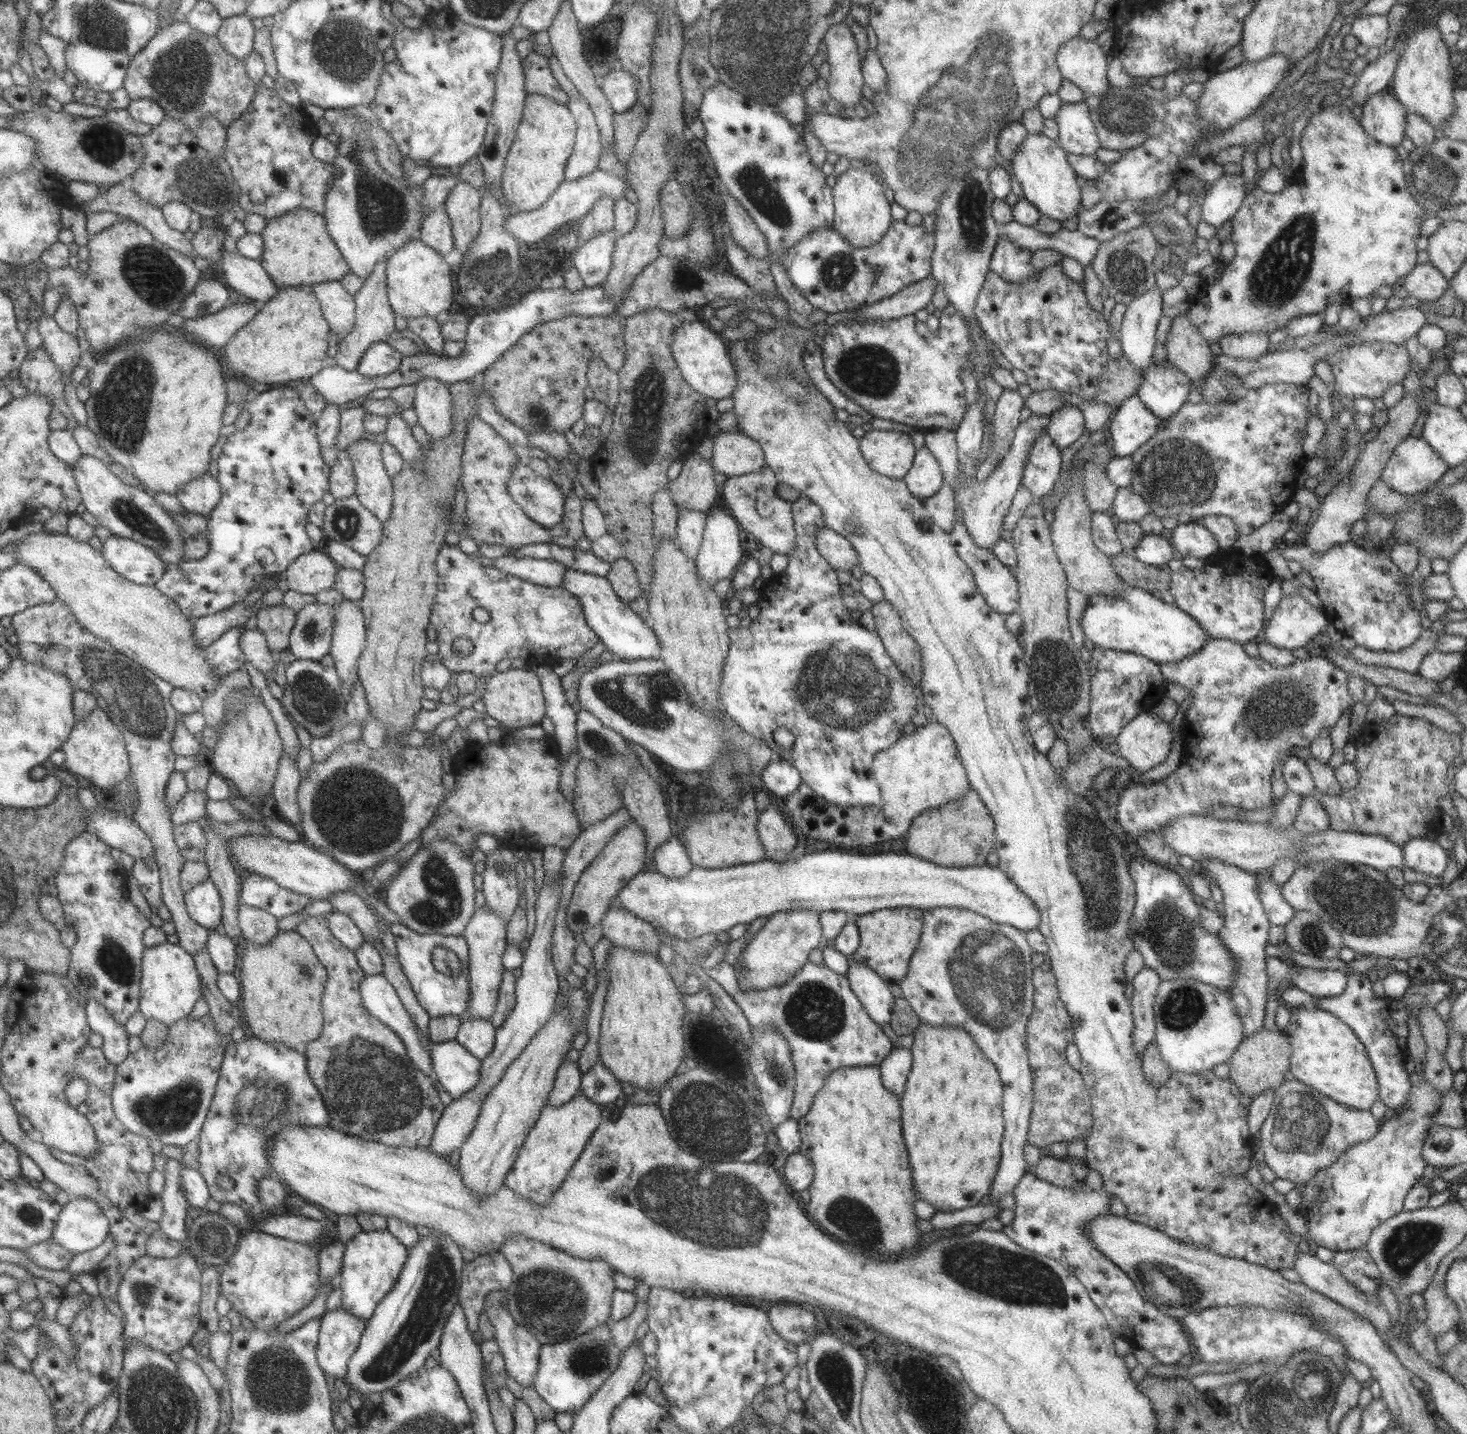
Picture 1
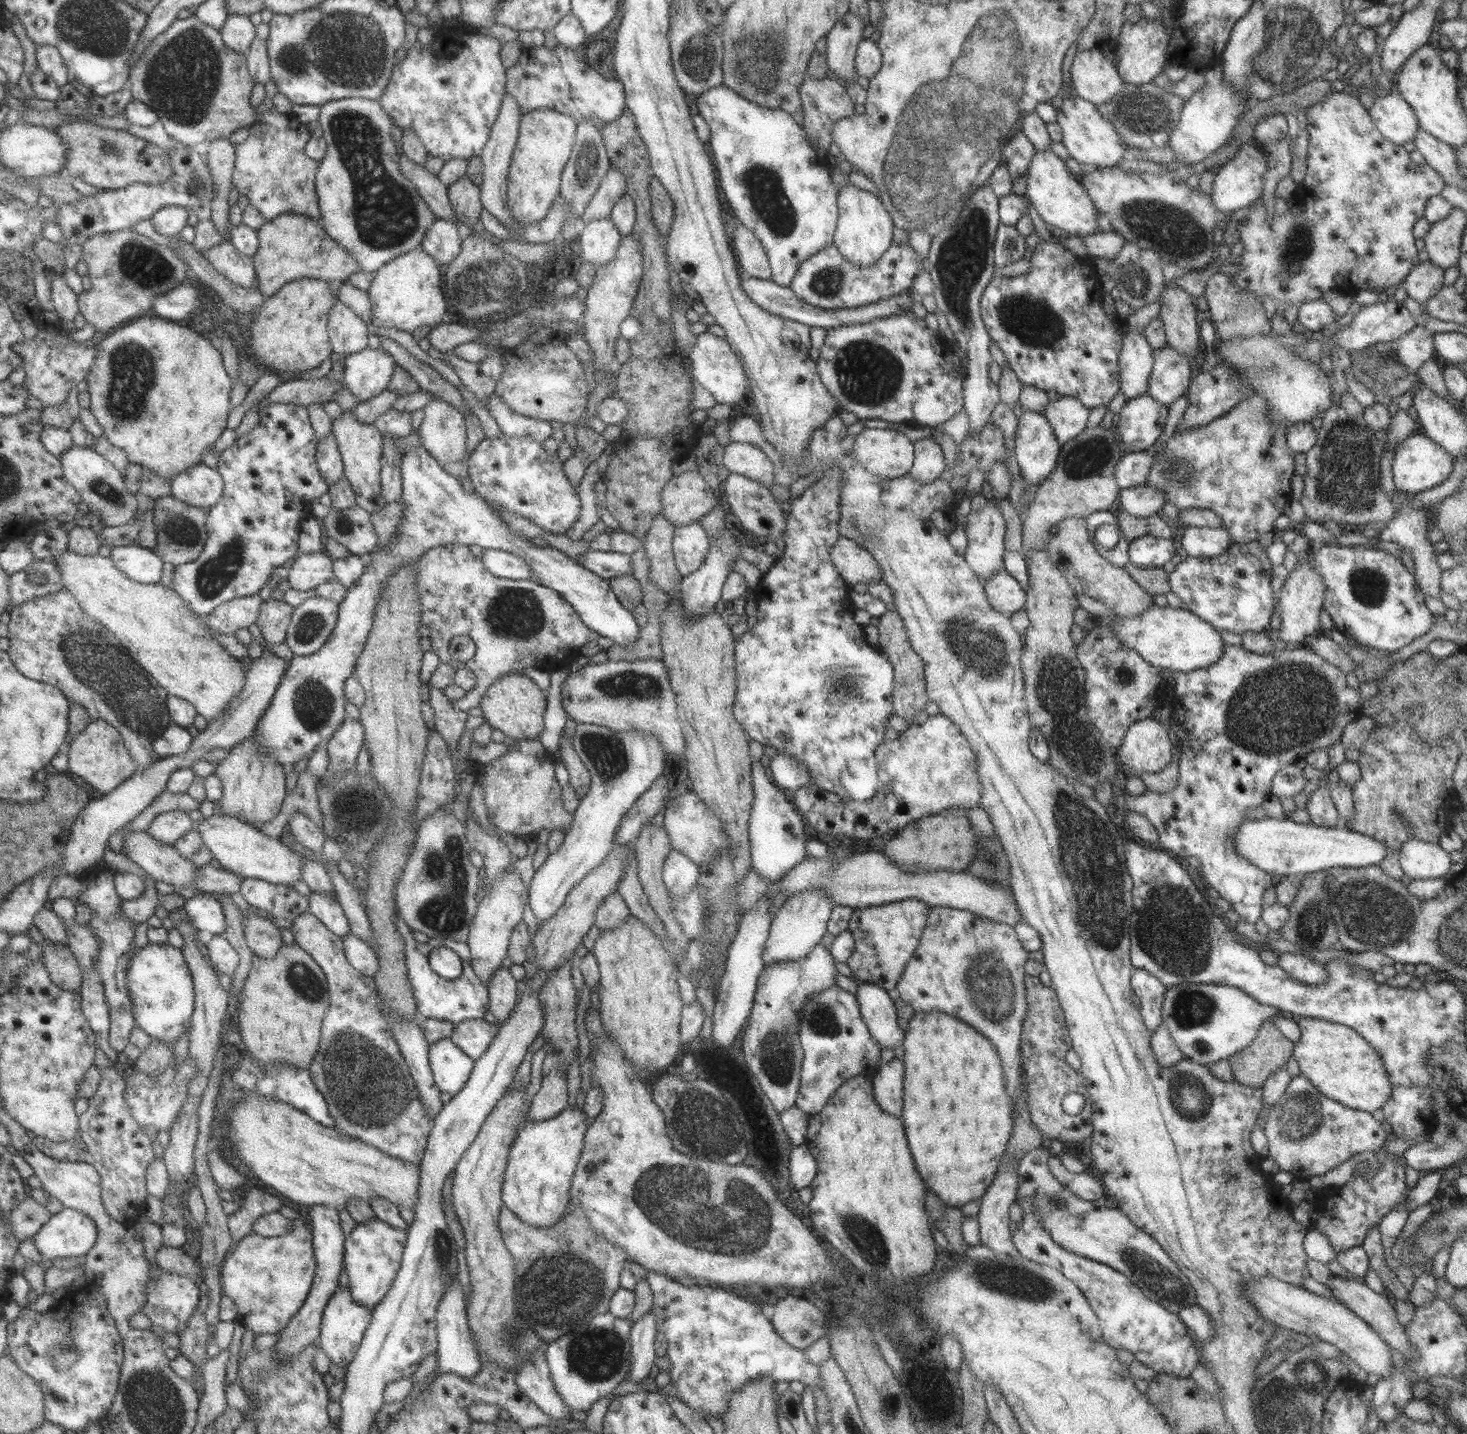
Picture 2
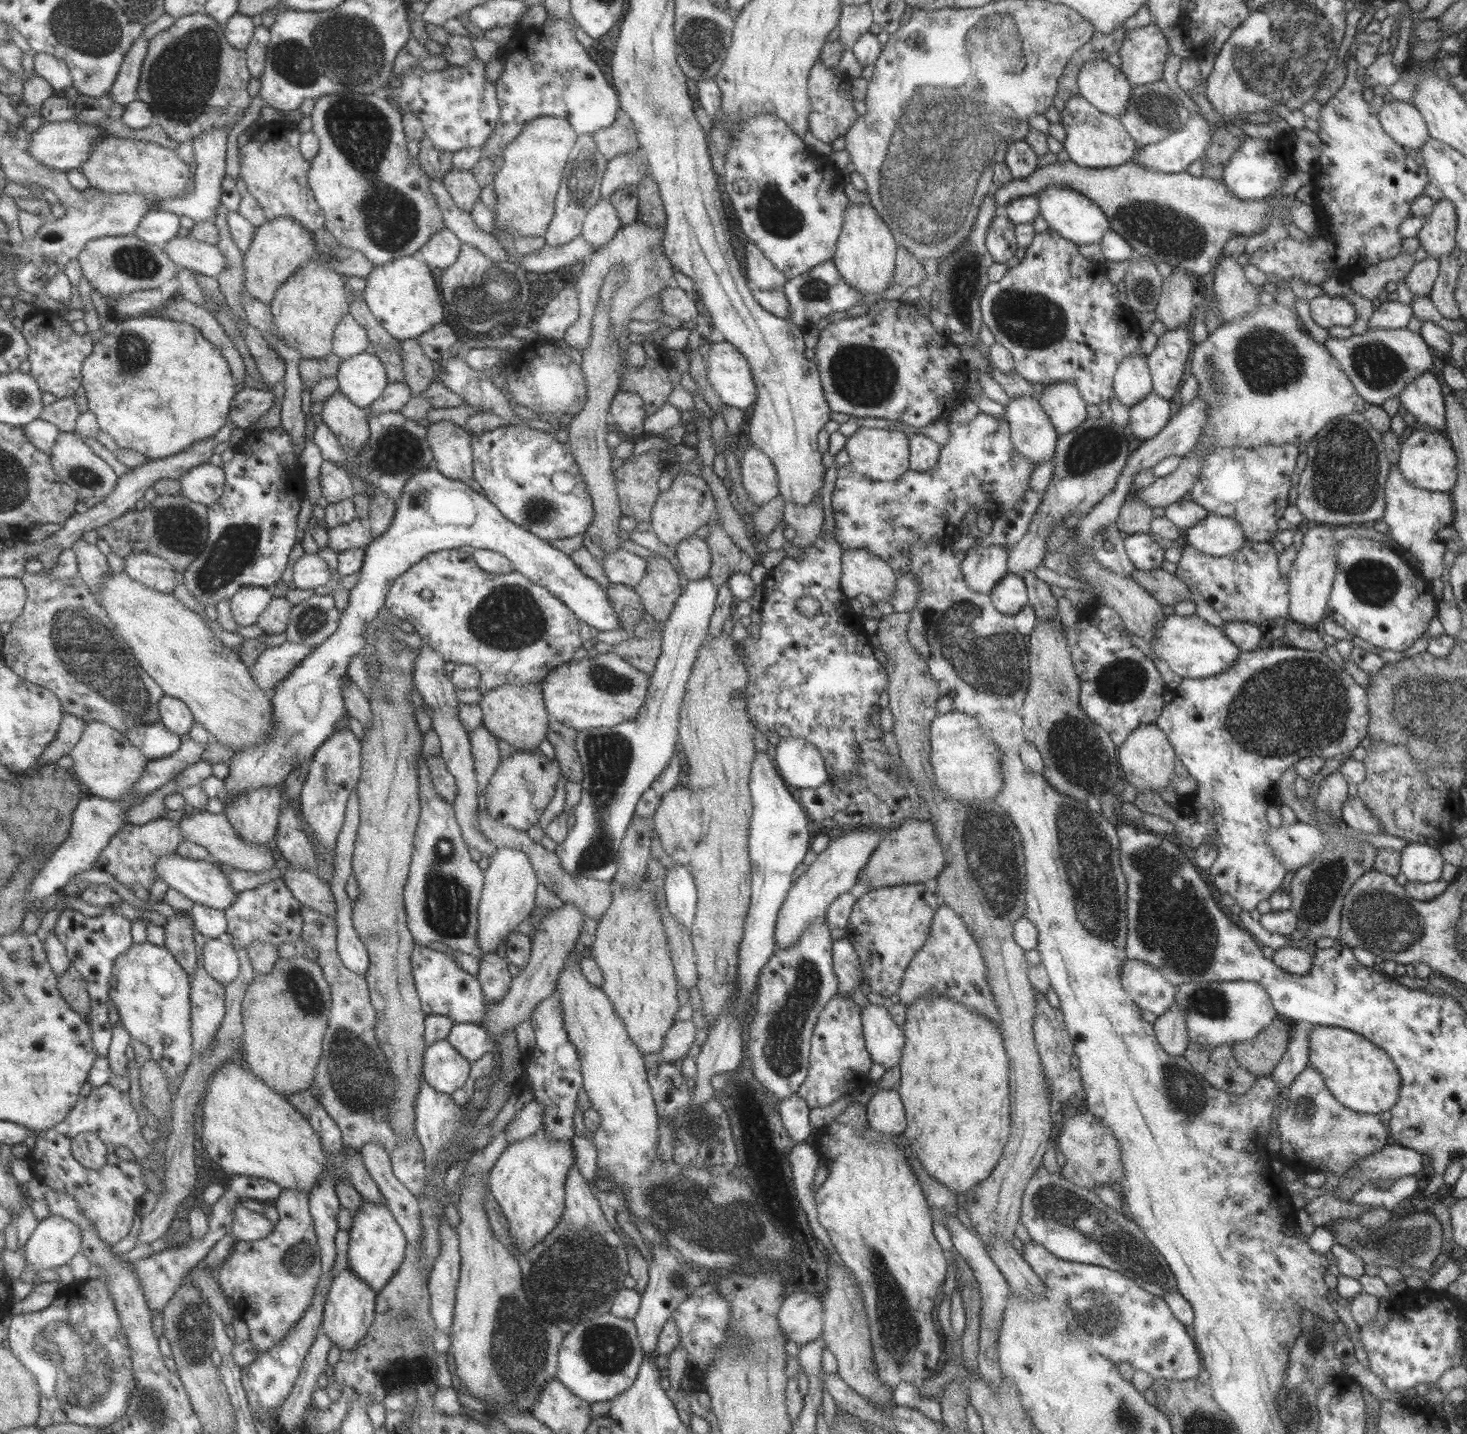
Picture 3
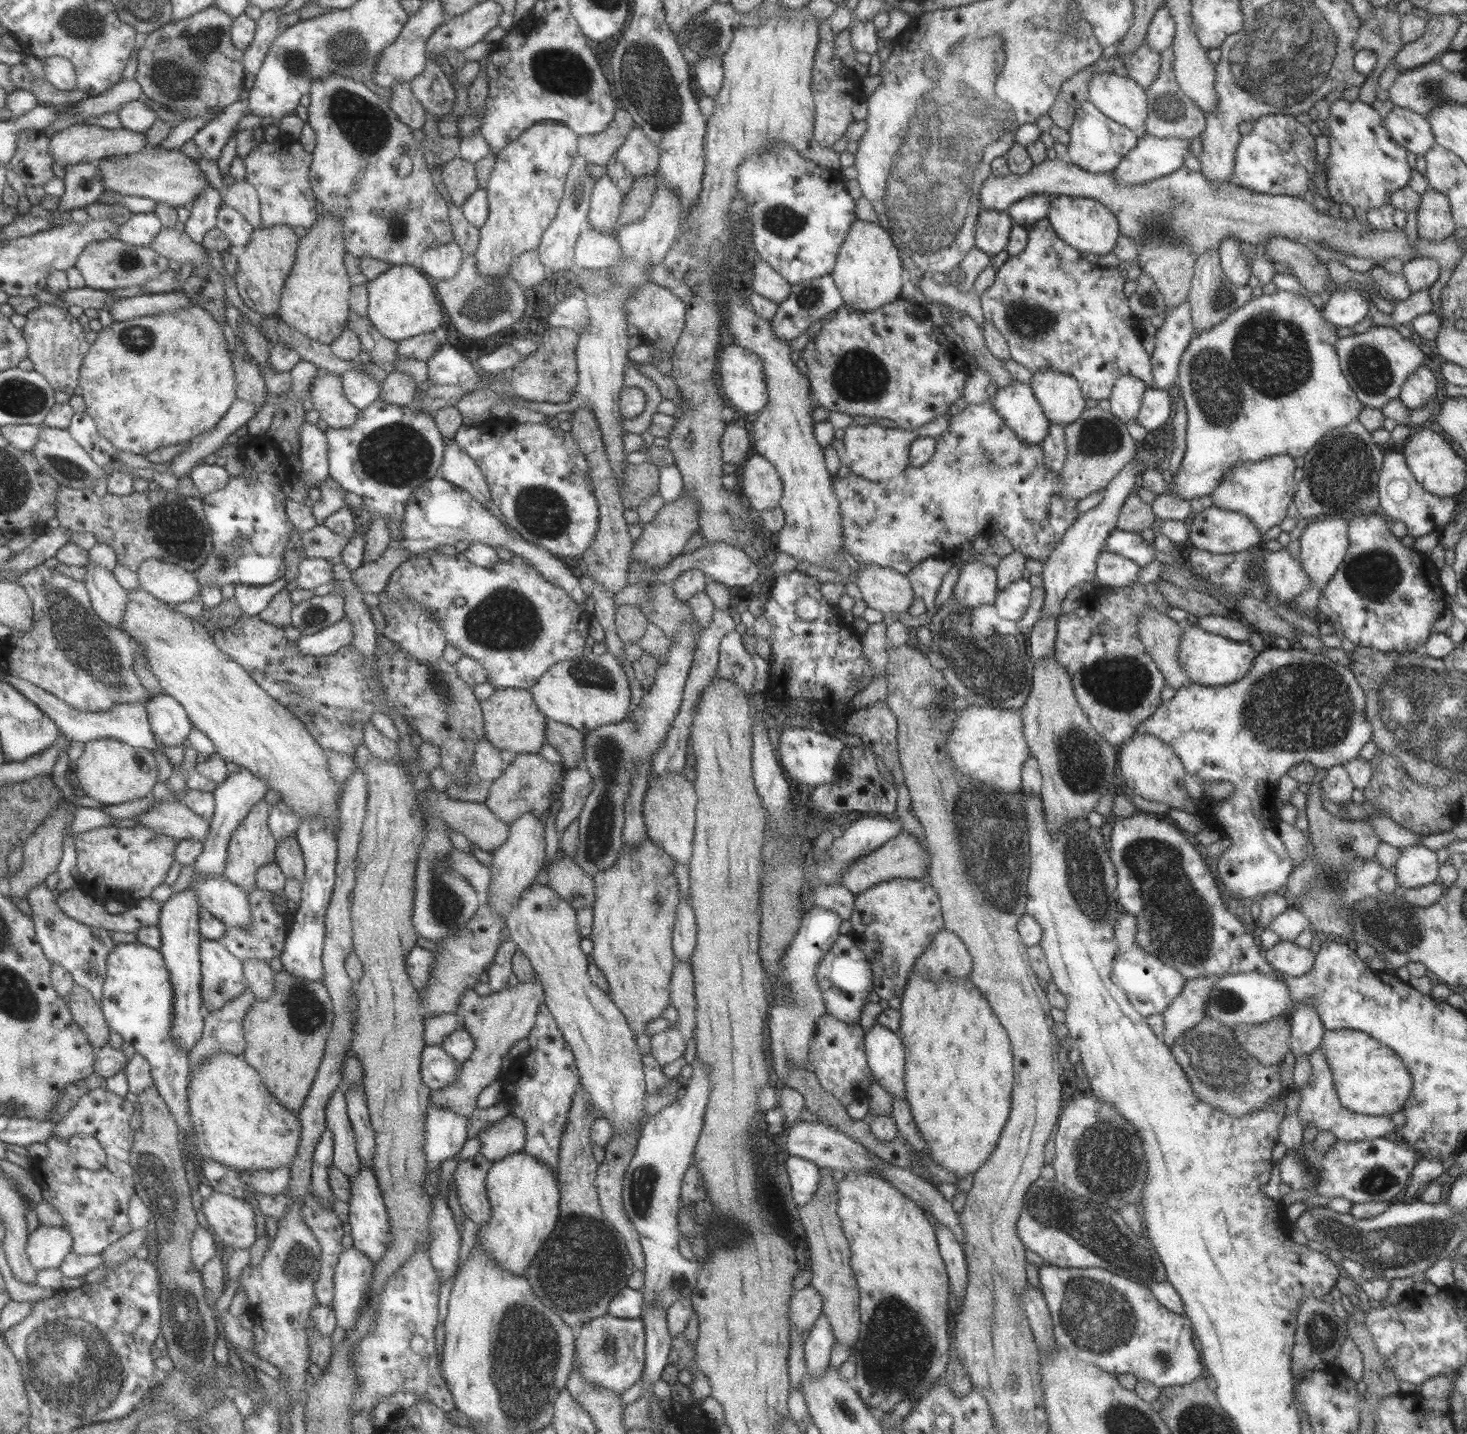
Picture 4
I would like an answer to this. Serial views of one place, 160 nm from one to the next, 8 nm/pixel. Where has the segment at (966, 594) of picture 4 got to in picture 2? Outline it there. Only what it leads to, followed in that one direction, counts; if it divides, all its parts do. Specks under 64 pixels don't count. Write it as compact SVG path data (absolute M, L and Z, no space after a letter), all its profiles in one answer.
M995 498L987 499L983 509L970 511L964 528L968 542L963 554L964 561L981 582L1004 568L1005 521L997 503Z

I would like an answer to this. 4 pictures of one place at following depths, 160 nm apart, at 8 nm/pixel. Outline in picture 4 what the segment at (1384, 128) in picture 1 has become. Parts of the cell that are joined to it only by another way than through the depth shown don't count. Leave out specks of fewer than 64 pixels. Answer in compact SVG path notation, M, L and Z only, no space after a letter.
M1394 106L1383 113L1384 126L1390 138L1407 153L1425 155L1434 144L1431 128L1424 116Z

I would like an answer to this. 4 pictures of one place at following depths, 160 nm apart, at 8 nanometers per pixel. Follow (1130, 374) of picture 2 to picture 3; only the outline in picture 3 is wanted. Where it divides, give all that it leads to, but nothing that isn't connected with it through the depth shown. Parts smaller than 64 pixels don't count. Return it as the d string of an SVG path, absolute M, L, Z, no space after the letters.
M1138 354L1124 358L1112 378L1114 396L1128 410L1152 391L1151 375L1144 358L1145 355Z

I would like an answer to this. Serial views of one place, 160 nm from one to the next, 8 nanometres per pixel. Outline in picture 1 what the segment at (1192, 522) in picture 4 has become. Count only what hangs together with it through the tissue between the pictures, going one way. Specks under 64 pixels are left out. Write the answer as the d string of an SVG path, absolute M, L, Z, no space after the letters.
M1177 523L1171 532L1171 546L1182 557L1208 558L1219 550L1215 537L1200 523Z

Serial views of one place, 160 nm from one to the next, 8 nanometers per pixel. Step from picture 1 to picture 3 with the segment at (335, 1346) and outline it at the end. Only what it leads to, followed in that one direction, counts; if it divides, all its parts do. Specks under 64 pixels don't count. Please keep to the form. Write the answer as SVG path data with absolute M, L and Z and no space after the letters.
M350 1266L334 1272L325 1297L320 1327L339 1350L355 1347L366 1335L374 1319L375 1297L376 1292L363 1283Z

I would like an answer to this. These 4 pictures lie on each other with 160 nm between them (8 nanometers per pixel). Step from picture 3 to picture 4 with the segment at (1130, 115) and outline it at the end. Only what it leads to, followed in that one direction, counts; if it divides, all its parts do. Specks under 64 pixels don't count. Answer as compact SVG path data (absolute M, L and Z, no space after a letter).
M1168 46L1158 56L1159 72L1153 82L1145 88L1147 101L1147 116L1145 119L1145 135L1159 139L1178 139L1191 141L1205 129L1206 113L1195 106L1195 103L1180 89L1172 71L1173 51Z

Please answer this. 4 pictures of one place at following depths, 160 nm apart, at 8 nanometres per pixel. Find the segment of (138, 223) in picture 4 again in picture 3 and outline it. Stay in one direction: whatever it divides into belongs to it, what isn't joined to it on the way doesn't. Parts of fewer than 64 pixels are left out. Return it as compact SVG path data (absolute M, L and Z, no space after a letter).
M154 209L140 220L135 234L145 244L161 245L173 238L179 228L177 215Z

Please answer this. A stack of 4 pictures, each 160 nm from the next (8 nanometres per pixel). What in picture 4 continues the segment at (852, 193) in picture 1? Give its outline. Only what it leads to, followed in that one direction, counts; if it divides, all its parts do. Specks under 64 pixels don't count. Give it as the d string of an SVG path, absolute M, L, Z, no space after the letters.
M856 218L851 223L845 240L839 247L835 267L830 274L835 287L839 291L842 304L847 307L851 304L854 311L863 313L873 311L875 308L880 308L883 304L893 302L893 300L899 298L900 287L904 280L903 273L902 262L897 257L896 245L892 243L891 235L884 228L881 228L878 223L865 222Z

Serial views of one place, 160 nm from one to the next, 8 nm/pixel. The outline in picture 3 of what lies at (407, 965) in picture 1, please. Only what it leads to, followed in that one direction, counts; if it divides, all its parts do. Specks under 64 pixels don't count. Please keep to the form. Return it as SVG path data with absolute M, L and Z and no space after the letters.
M414 944L410 963L412 979L422 1011L428 1014L448 1016L453 1023L479 1024L483 1018L484 1004L481 985L476 977L465 973L459 963L455 963L448 953L433 950L430 947Z

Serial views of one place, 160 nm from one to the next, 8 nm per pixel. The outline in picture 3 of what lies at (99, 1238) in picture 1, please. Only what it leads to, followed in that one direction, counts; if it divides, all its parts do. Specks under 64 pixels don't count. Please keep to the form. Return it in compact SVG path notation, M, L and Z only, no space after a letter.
M53 1216L40 1222L31 1240L25 1245L27 1268L21 1279L35 1282L38 1272L65 1266L83 1250L84 1234L79 1225L62 1216Z

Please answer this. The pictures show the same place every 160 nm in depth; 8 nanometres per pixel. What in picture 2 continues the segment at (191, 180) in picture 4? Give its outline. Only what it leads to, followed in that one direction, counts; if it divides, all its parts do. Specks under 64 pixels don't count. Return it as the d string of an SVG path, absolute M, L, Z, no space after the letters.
M85 119L53 128L69 146L63 178L78 178L102 191L128 188L135 183L159 184L171 179L173 168L168 152L125 130L105 128Z

